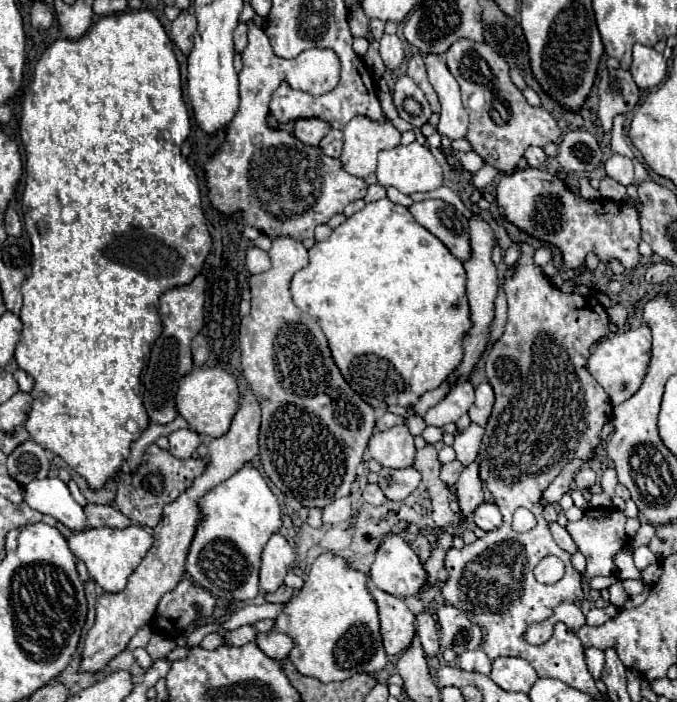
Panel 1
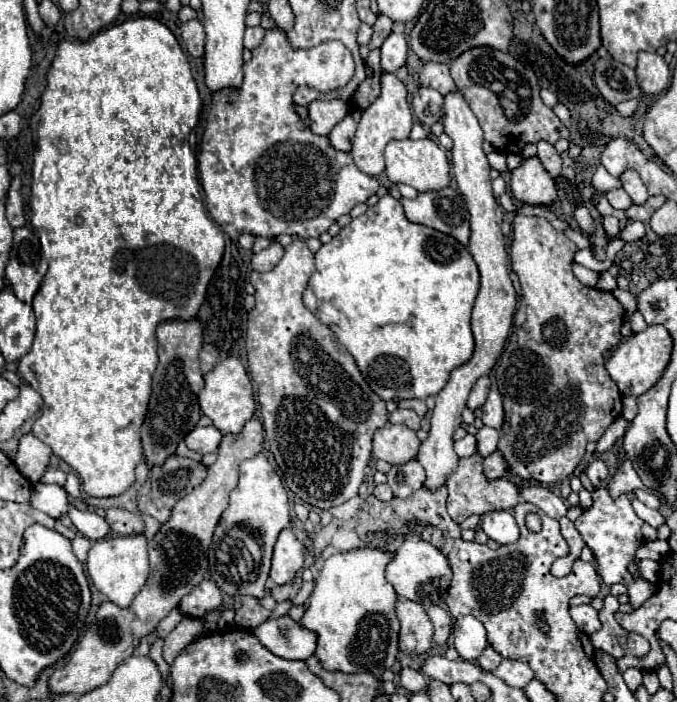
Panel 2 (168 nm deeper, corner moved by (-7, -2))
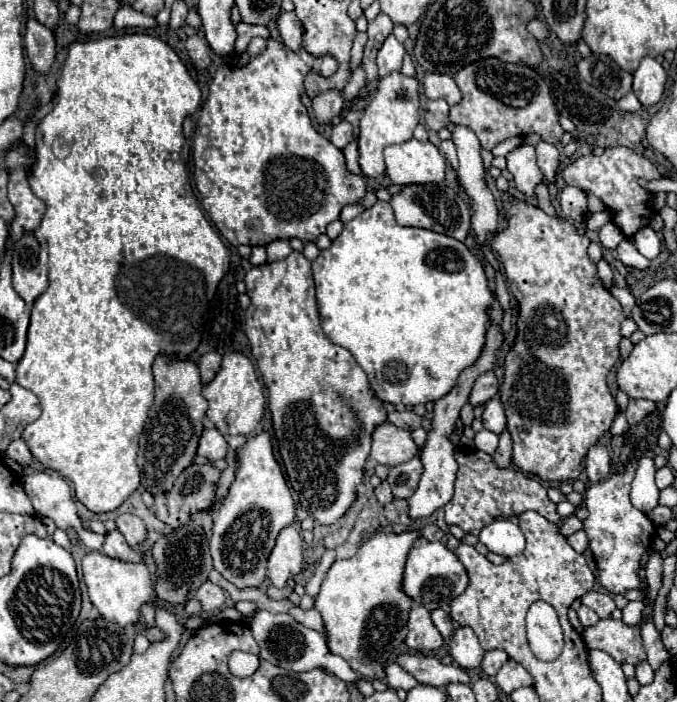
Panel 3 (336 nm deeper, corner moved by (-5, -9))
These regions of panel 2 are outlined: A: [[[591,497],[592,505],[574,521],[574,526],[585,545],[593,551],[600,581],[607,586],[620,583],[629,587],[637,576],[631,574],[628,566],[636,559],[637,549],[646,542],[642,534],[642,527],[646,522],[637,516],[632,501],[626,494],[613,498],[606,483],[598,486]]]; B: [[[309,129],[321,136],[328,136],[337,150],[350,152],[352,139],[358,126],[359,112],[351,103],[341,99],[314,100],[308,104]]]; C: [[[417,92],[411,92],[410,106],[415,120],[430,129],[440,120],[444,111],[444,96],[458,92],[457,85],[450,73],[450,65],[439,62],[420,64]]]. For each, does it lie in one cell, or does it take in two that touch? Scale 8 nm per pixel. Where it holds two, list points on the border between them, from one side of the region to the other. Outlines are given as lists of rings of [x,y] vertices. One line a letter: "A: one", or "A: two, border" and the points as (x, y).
A: one
B: two, border (352, 109), (330, 130), (328, 135)
C: two, border (417, 85), (432, 87), (443, 97)

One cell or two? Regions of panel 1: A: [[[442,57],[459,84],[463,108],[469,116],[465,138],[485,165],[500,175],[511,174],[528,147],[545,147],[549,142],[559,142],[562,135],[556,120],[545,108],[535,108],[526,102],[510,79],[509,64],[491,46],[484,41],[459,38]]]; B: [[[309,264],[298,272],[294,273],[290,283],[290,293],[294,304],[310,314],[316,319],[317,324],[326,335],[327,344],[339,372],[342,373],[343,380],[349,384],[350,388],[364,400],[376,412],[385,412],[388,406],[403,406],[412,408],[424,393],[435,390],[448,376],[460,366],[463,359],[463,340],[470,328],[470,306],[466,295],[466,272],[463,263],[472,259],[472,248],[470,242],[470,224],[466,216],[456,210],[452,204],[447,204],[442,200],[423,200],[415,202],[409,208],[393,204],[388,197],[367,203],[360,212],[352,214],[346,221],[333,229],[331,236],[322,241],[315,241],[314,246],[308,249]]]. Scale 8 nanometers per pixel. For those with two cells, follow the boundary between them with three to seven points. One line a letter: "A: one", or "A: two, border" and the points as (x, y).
A: one
B: two, border (408, 208), (411, 215), (419, 223), (455, 257), (463, 262)

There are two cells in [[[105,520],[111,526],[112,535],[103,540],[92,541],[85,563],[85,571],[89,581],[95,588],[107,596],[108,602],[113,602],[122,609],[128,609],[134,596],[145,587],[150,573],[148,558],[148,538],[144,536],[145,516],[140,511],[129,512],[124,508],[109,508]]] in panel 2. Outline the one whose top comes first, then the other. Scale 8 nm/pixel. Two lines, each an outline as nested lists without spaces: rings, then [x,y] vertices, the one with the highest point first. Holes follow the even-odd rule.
[[[109,508],[105,520],[111,526],[114,536],[134,536],[145,531],[145,516],[140,511],[129,512],[124,508]]]
[[[142,533],[123,537],[110,535],[103,540],[92,541],[85,571],[95,588],[107,596],[108,602],[113,602],[119,608],[128,609],[133,603],[134,596],[145,587],[150,573],[148,538]]]

